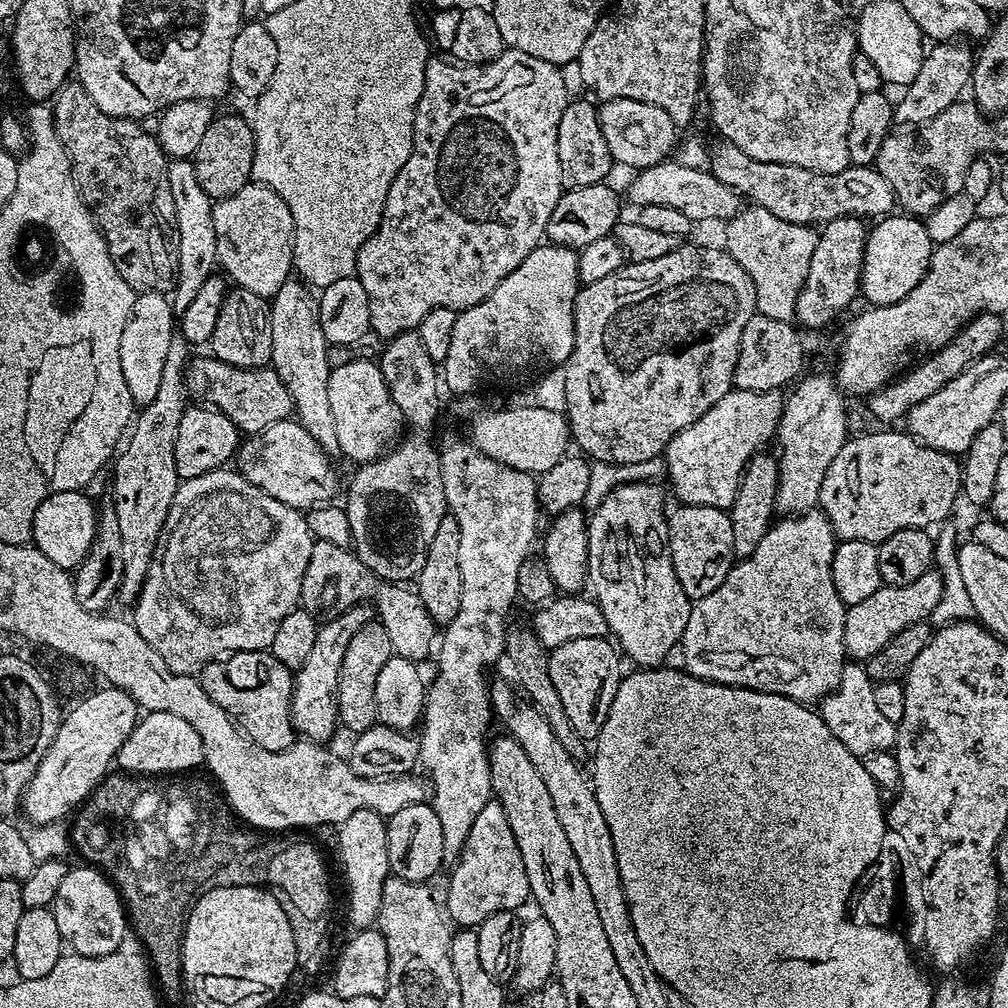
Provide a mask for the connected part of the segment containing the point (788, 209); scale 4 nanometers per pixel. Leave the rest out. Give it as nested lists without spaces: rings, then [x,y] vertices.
[[[720,142],[720,145],[712,152],[710,171],[712,175],[718,178],[718,182],[730,186],[741,197],[747,198],[747,196],[749,196],[749,198],[752,199],[749,201],[751,201],[755,207],[770,210],[770,214],[774,214],[786,222],[794,222],[795,224],[823,226],[827,224],[829,220],[842,218],[843,216],[858,216],[861,218],[869,218],[868,216],[872,216],[871,218],[883,218],[889,215],[894,208],[894,193],[890,182],[888,182],[886,178],[882,178],[882,174],[872,166],[849,166],[834,174],[811,172],[805,168],[790,166],[789,164],[767,164],[766,162],[758,162],[754,158],[750,158],[750,154],[738,150],[738,146],[727,142]]]

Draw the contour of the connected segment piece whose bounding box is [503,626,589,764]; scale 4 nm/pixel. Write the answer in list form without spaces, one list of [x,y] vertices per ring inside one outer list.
[[[531,627],[507,629],[504,637],[504,654],[503,659],[514,666],[514,672],[519,684],[526,692],[525,696],[533,703],[540,713],[544,715],[547,722],[550,724],[550,730],[554,732],[554,736],[560,745],[568,752],[570,757],[576,763],[583,763],[583,759],[588,754],[587,741],[577,734],[570,724],[570,720],[566,715],[566,710],[563,709],[562,701],[559,700],[558,690],[554,687],[554,682],[550,679],[548,666],[548,652],[540,644],[540,639],[536,637],[535,632]]]

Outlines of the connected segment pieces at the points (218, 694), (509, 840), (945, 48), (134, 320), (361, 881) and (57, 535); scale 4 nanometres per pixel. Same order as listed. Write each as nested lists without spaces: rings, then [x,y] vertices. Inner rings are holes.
[[[271,651],[234,652],[221,664],[208,662],[199,669],[198,679],[210,696],[228,712],[245,736],[266,751],[283,753],[294,744],[292,708],[293,669],[273,658]]]
[[[487,811],[480,812],[478,814],[478,818],[474,822],[474,826],[470,830],[470,834],[466,838],[466,842],[464,843],[464,849],[460,852],[458,859],[451,865],[452,868],[452,877],[448,880],[448,908],[446,904],[446,916],[449,921],[453,925],[459,926],[464,930],[472,930],[479,926],[482,921],[490,916],[490,914],[494,914],[495,912],[512,912],[513,910],[517,910],[516,908],[520,908],[524,904],[524,899],[527,901],[529,899],[530,893],[528,890],[528,875],[526,874],[526,866],[522,862],[522,854],[516,848],[516,839],[514,838],[514,834],[510,829],[508,829],[508,825],[504,823],[503,819],[499,815],[496,816],[488,816],[489,813]]]
[[[940,42],[936,48],[925,55],[922,68],[918,71],[918,76],[914,78],[907,87],[903,89],[904,97],[894,104],[894,116],[900,120],[904,126],[919,126],[934,119],[942,110],[949,108],[951,104],[957,103],[961,99],[960,95],[965,95],[972,78],[972,65],[974,63],[973,49],[959,48],[956,42]]]
[[[160,290],[141,291],[130,310],[122,336],[118,339],[118,376],[126,380],[133,405],[143,406],[154,402],[154,394],[158,394],[158,385],[162,383],[162,366],[166,366],[166,353],[170,351],[173,335],[174,313],[171,299]]]
[[[359,806],[354,814],[338,825],[336,848],[340,851],[340,868],[348,883],[348,920],[353,929],[370,928],[377,923],[382,902],[382,886],[390,875],[388,867],[388,825],[385,817],[369,806]]]
[[[83,491],[56,492],[40,501],[30,533],[31,543],[59,568],[75,570],[87,558],[94,542],[97,505]]]

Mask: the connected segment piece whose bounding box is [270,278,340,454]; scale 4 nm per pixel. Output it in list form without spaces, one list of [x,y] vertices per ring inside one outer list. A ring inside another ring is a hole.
[[[290,278],[276,291],[276,295],[271,297],[270,367],[290,390],[294,416],[298,423],[319,442],[322,451],[336,454],[340,452],[340,447],[338,434],[334,430],[334,414],[330,414],[330,394],[328,393],[330,345],[322,334],[317,297],[308,296],[308,292],[310,293],[310,288],[307,283]]]

